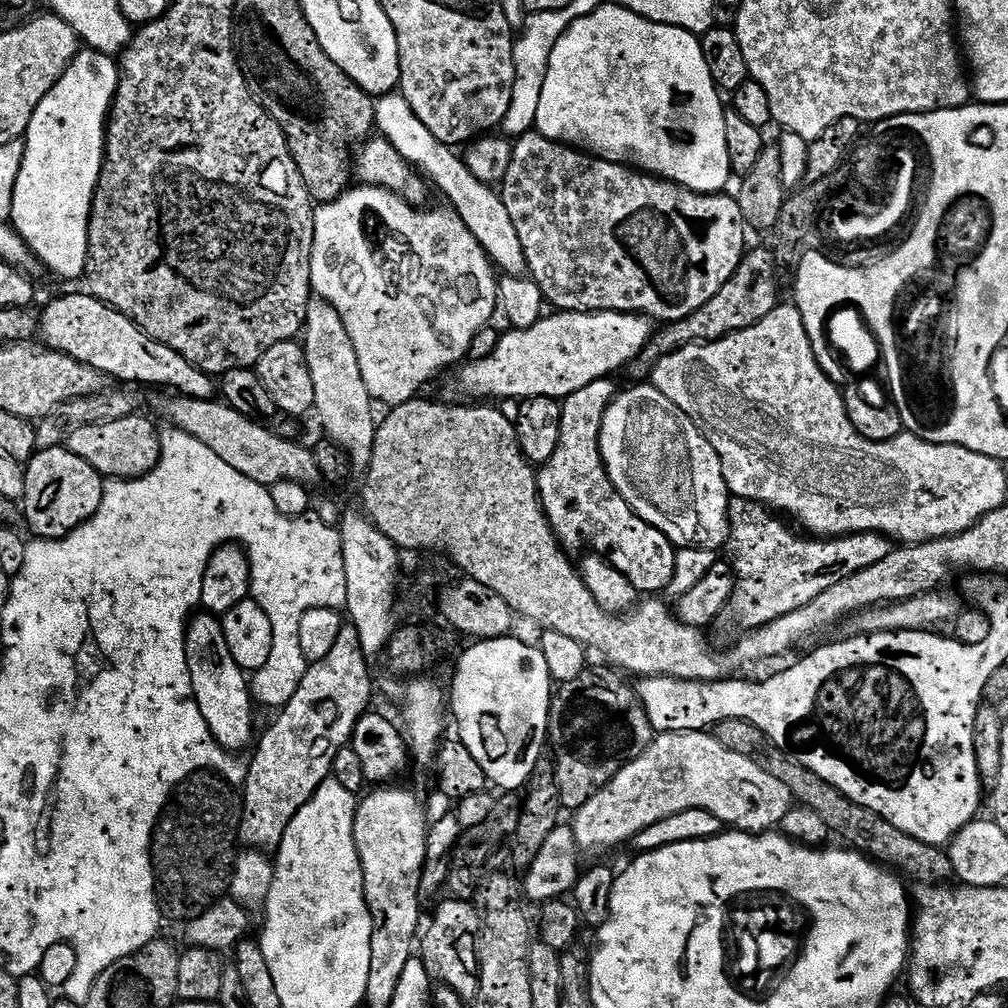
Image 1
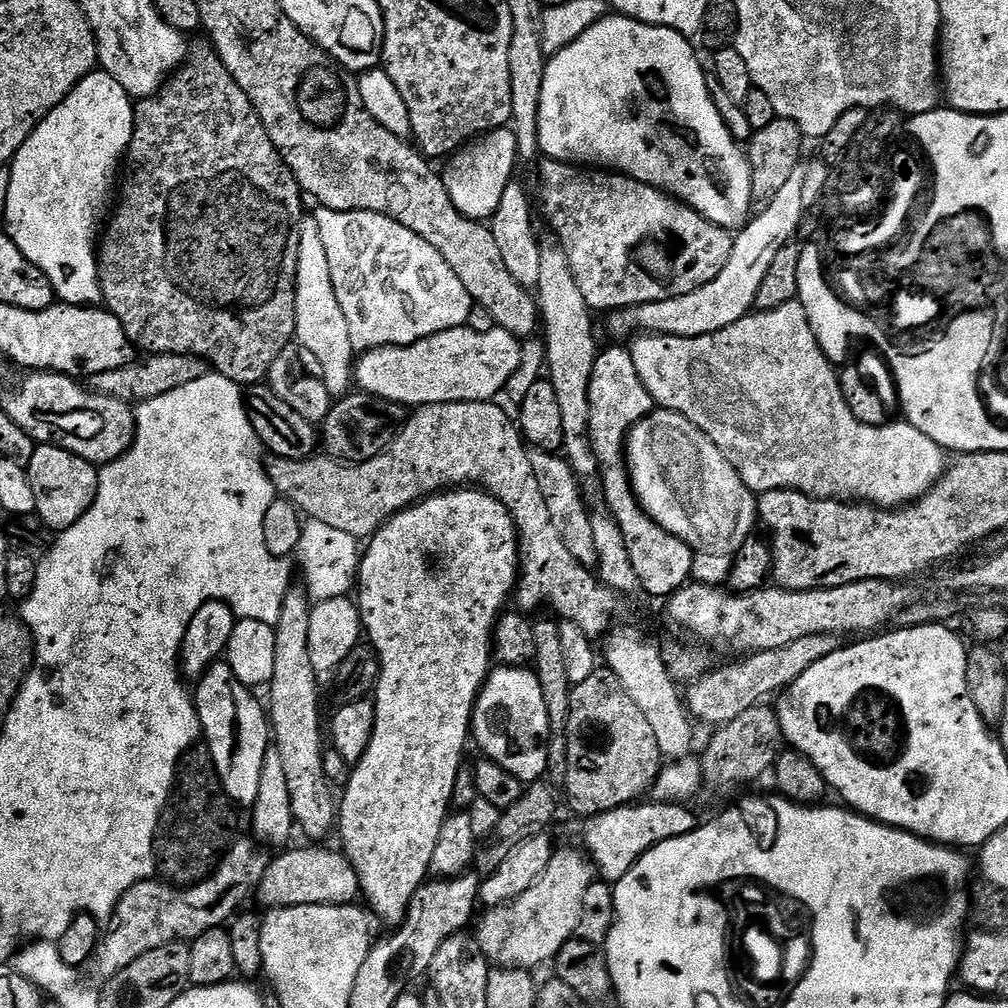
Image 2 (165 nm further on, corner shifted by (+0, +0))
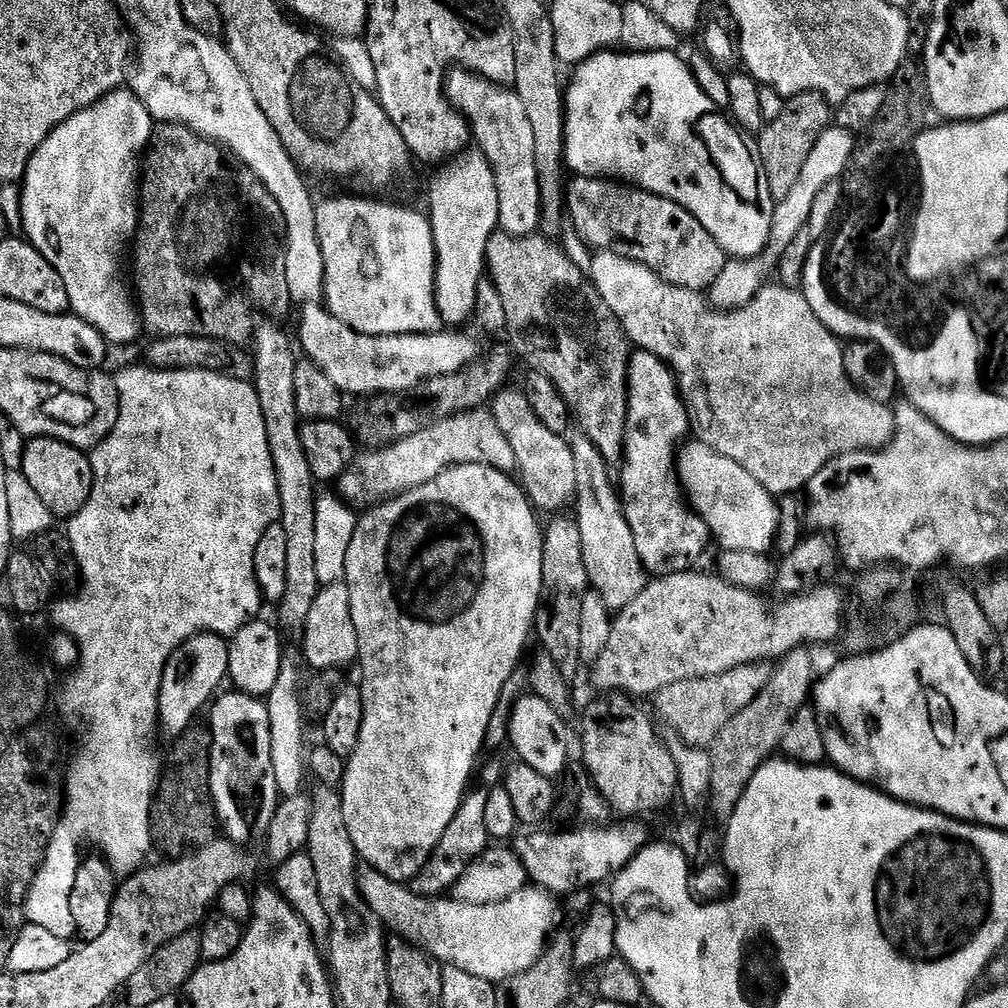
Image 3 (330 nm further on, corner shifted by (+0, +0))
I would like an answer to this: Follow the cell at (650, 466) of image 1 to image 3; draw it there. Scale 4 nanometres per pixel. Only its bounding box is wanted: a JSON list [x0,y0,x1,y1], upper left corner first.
[676,439,780,556]

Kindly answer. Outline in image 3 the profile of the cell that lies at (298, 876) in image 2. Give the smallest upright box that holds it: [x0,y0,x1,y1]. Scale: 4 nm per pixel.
[358,866,558,982]

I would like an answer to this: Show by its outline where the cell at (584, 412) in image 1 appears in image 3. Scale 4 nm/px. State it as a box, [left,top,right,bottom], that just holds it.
[618,348,710,578]

